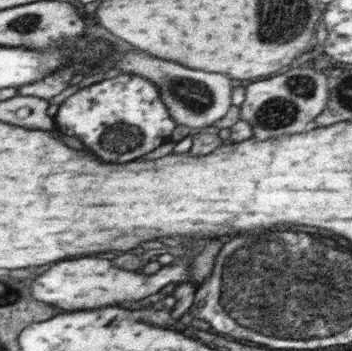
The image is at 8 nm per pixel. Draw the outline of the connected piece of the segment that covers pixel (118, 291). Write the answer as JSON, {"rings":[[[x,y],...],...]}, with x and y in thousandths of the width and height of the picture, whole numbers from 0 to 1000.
{"rings":[[[222,735],[222,741],[182,741],[153,752],[125,781],[114,781],[85,809],[85,821],[97,849],[136,866],[176,866],[170,877],[182,883],[267,883],[267,877],[335,872],[347,860],[381,860],[415,849],[426,838],[443,838],[483,803],[511,803],[517,786],[523,786],[523,758],[511,752],[483,752],[432,786],[403,786],[403,781],[324,764],[313,741]]]}

